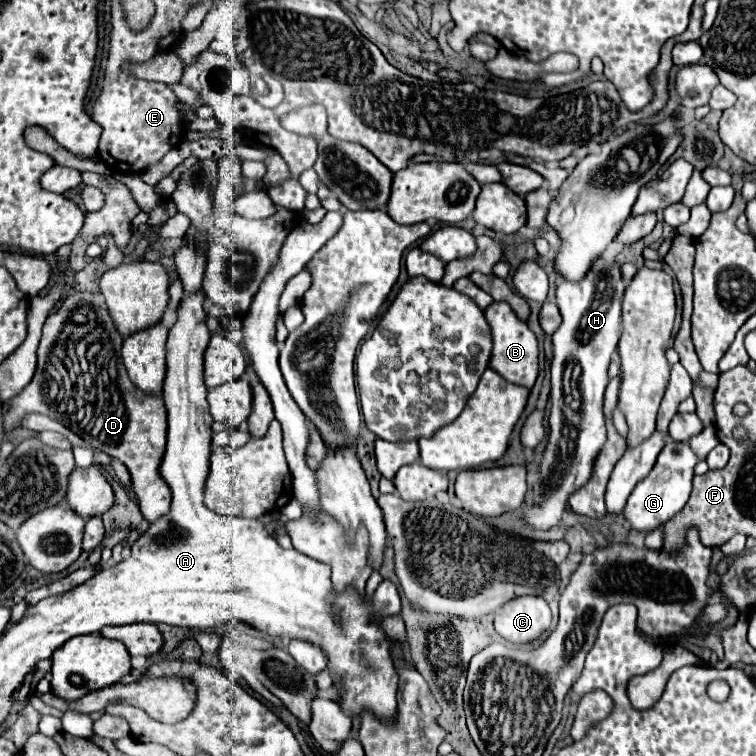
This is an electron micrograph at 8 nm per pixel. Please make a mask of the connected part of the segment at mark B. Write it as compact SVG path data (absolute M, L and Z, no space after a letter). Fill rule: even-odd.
M492 303L484 317L492 327L492 355L490 355L490 369L494 369L500 377L508 383L522 385L530 389L538 377L538 341L536 335L528 329L526 323L516 319L516 313L508 307L508 303Z

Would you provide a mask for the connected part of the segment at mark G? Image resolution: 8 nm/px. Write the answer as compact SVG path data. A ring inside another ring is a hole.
M668 441L664 445L654 469L642 483L636 485L636 489L632 491L624 507L624 517L630 523L632 531L638 531L638 533L654 531L662 527L666 521L670 521L686 505L692 491L692 475L694 475L692 471L696 463L698 463L698 457L694 455L688 443Z

